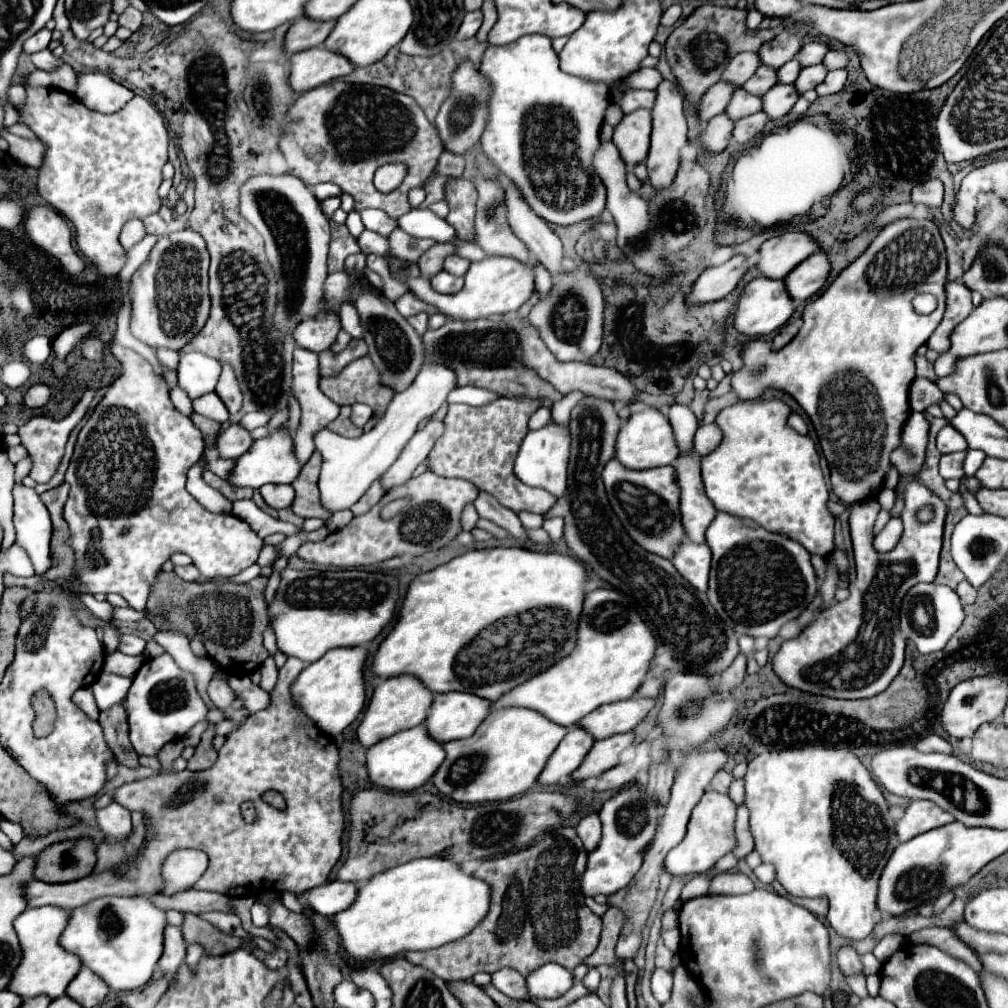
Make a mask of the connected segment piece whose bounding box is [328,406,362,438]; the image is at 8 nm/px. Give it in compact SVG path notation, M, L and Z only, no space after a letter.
M342 406L338 418L328 424L328 430L336 432L336 434L342 434L342 436L348 436L348 438L358 438L358 436L362 436L362 430L356 428L356 426L352 424L352 420L350 420L350 412L352 412L350 406Z

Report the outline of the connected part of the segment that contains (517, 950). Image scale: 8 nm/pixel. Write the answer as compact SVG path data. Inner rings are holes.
M560 828L548 834L544 840L536 842L534 846L520 850L516 854L484 860L474 876L486 880L492 886L492 902L490 902L488 916L470 932L470 936L464 936L462 940L450 942L434 950L406 952L404 958L416 966L422 966L434 972L446 982L472 978L478 972L492 974L498 968L514 968L520 974L528 976L530 972L534 972L536 968L548 962L556 962L568 970L576 968L578 964L582 964L584 958L588 958L596 950L600 932L602 932L602 918L590 912L590 908L586 908L584 904L580 878L582 878L582 872L586 870L586 860L588 856L574 828Z

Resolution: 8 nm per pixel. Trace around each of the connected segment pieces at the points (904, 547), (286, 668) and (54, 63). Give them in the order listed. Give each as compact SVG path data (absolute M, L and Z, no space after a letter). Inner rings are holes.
M914 412L902 432L904 448L892 454L892 464L903 478L904 532L896 548L888 554L880 554L872 546L872 528L880 512L876 500L850 506L850 536L856 562L856 580L850 582L850 596L844 602L836 602L822 610L818 618L808 624L796 638L786 640L774 656L774 672L784 684L828 698L872 698L884 692L896 678L904 664L906 640L898 628L900 604L906 592L918 582L934 582L938 574L942 534L946 520L946 504L930 488L920 484L918 472L924 464L928 444L928 420L922 412ZM932 504L936 516L930 524L918 524L916 512Z
M288 658L288 662L278 670L276 688L270 692L272 704L266 710L254 712L248 720L232 732L226 744L220 748L218 762L202 772L172 772L172 774L156 774L138 782L130 782L120 786L114 792L114 800L128 810L146 812L146 840L138 850L134 860L126 860L118 870L106 870L100 874L88 874L82 880L66 882L66 884L46 884L40 880L30 880L26 890L28 906L60 906L64 910L80 908L90 900L100 896L152 896L162 894L162 862L168 854L180 848L194 848L208 854L210 864L204 872L202 880L198 880L192 888L194 890L210 890L228 894L232 898L250 896L256 898L258 892L292 892L302 894L310 888L316 888L328 880L330 870L338 862L342 854L342 834L344 834L344 806L342 806L342 776L338 770L338 748L334 740L322 734L310 718L294 704L290 686L304 670L304 662L296 658ZM266 790L278 790L286 798L286 810L276 810L262 800L262 808L258 808L258 796ZM252 800L256 804L258 822L246 824L240 816L240 802Z
M42 50L42 52L36 52L30 56L34 66L40 68L40 70L56 70L60 66L60 58L56 58L50 50Z

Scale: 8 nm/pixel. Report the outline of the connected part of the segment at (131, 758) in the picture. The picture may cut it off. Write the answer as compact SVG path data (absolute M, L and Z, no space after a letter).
M122 704L112 706L106 712L100 712L98 718L102 730L104 730L104 740L110 746L114 758L130 768L140 766L138 764L138 754L134 752L130 740L128 740L128 722L126 722L126 712Z

